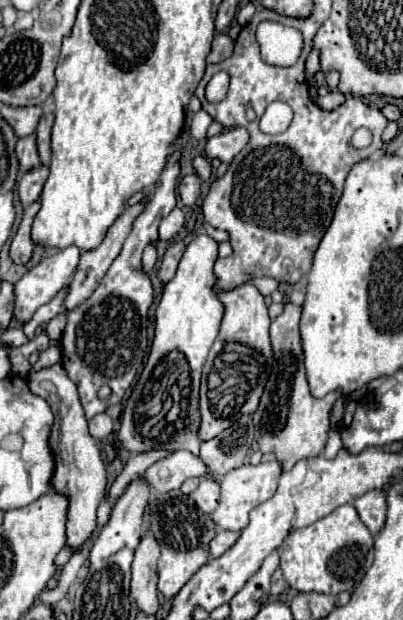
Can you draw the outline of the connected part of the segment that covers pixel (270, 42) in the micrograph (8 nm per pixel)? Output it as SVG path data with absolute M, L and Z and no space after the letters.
M264 22L256 29L256 40L260 44L262 60L272 66L292 66L296 64L302 42L300 32L296 28Z

